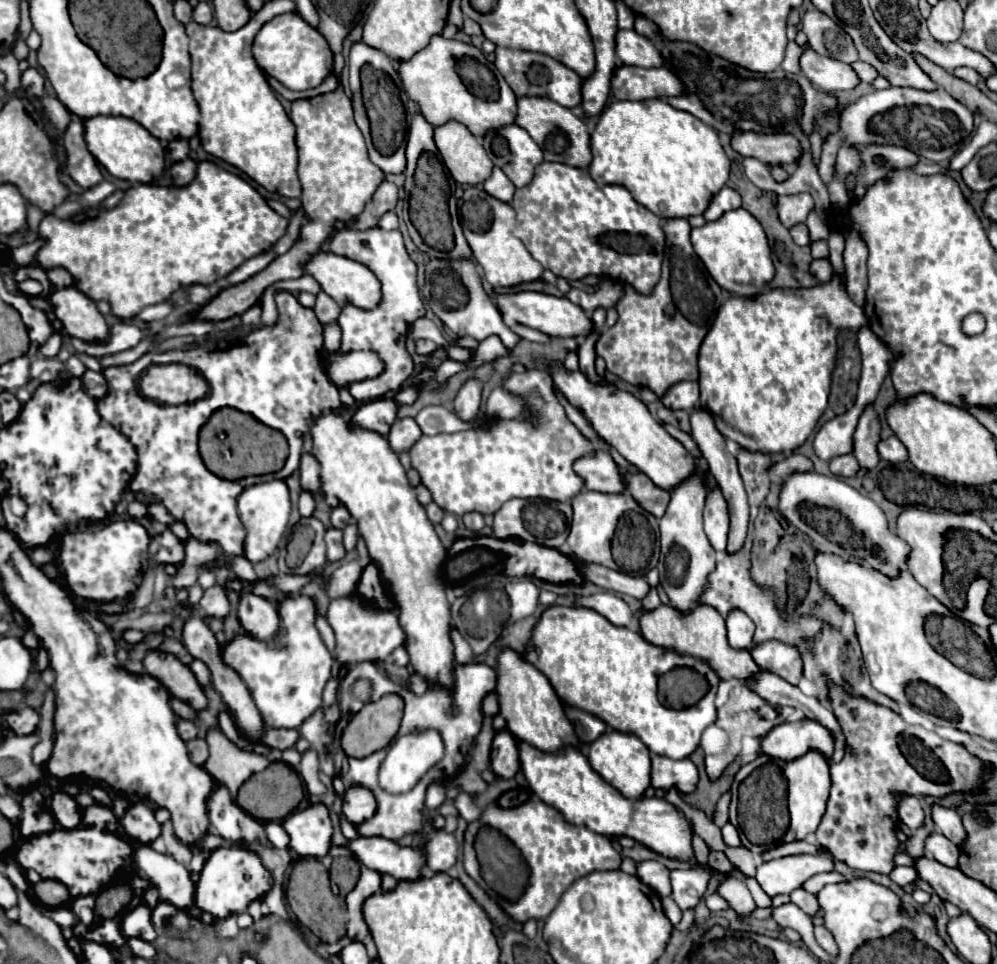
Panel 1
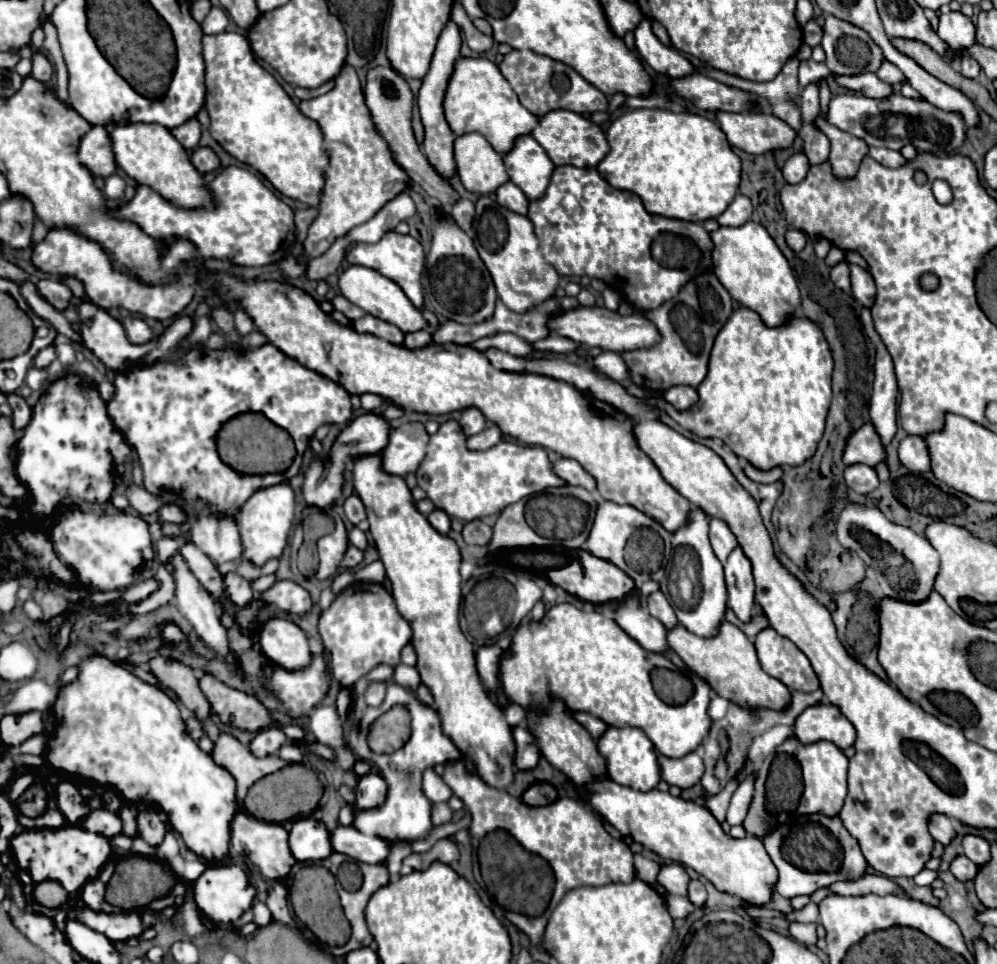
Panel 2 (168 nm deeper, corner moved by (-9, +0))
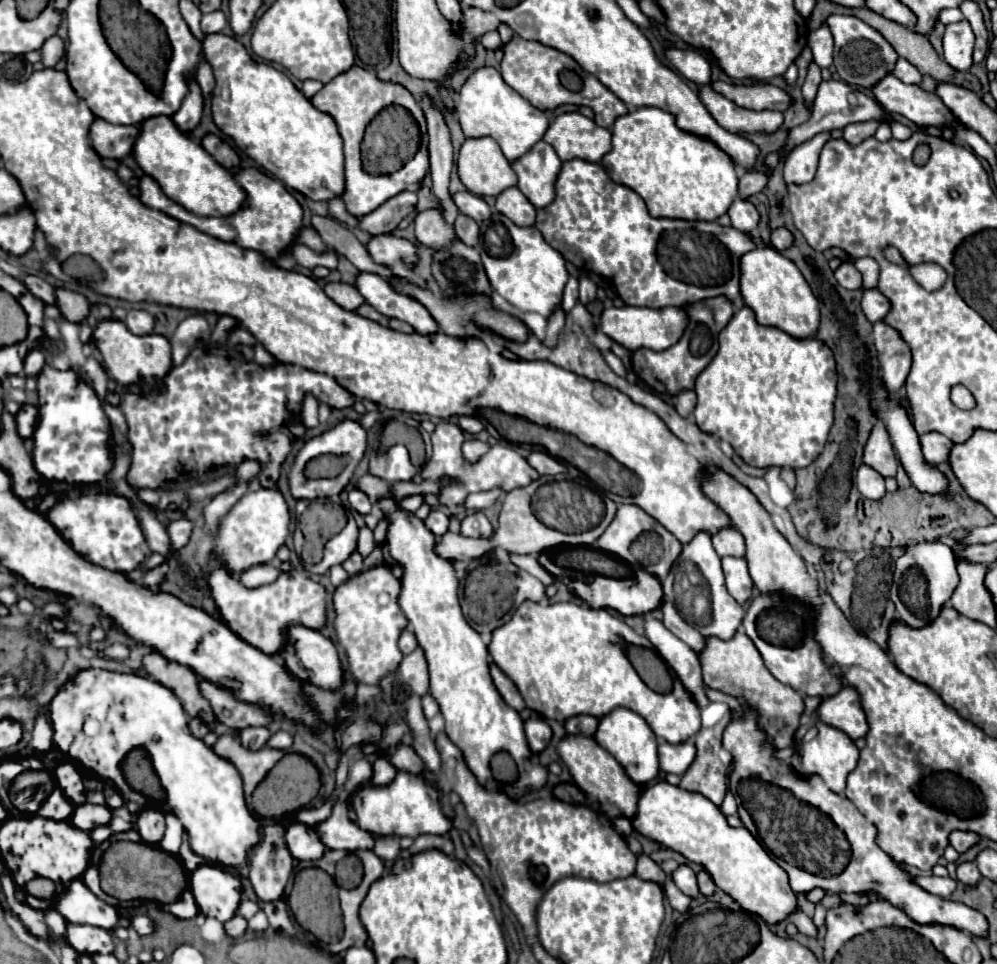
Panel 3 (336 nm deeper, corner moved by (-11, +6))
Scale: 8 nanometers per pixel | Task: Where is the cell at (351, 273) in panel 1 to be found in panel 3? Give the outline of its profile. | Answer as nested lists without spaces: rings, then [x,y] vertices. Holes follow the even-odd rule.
[[[360,274],[356,280],[356,288],[366,298],[370,306],[374,306],[380,314],[388,318],[398,318],[408,322],[418,334],[436,334],[438,324],[428,314],[428,310],[402,294],[396,294],[388,280],[380,278],[378,274]]]

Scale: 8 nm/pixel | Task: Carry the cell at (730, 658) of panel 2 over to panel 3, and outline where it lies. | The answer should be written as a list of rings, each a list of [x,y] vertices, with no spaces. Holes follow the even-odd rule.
[[[736,632],[732,640],[708,638],[706,648],[700,654],[700,664],[702,664],[704,684],[708,688],[740,698],[742,702],[758,710],[760,726],[766,730],[766,734],[770,736],[776,748],[788,748],[794,744],[794,734],[800,724],[800,714],[804,712],[804,700],[794,688],[778,682],[770,674],[770,670],[762,662],[760,652],[744,632]]]

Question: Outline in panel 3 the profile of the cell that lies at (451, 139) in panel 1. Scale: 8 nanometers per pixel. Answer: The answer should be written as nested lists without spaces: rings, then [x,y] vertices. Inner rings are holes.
[[[468,138],[460,148],[458,158],[458,176],[468,192],[476,196],[498,196],[506,188],[512,188],[518,184],[518,178],[510,166],[510,162],[504,158],[498,142],[494,138]]]

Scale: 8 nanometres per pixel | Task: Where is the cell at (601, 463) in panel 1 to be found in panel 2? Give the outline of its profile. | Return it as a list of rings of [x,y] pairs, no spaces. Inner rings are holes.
[[[560,458],[554,462],[554,472],[566,480],[568,484],[572,486],[582,486],[586,488],[588,492],[596,492],[596,484],[594,484],[594,478],[586,472],[586,468],[582,468],[582,464],[578,464],[576,460],[566,460],[566,458]]]

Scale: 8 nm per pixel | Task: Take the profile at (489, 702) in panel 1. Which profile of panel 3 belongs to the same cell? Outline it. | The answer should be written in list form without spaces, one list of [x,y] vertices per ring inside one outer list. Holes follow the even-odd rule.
[[[522,602],[514,616],[492,632],[492,642],[488,644],[488,652],[496,666],[516,684],[520,694],[526,700],[526,706],[544,716],[546,720],[564,722],[576,714],[592,714],[594,718],[602,718],[612,712],[616,706],[628,708],[640,714],[652,732],[672,744],[680,744],[694,736],[700,730],[700,708],[684,690],[680,680],[676,678],[670,694],[658,694],[640,680],[630,660],[626,658],[624,646],[630,643],[631,627],[626,625],[618,615],[608,614],[604,608],[592,608],[586,602],[560,602],[555,604],[536,604]],[[530,688],[534,688],[536,696],[530,696]]]

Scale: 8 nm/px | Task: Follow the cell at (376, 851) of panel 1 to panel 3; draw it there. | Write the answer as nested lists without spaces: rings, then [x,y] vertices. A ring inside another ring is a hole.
[[[338,798],[332,814],[314,826],[320,834],[320,840],[330,850],[370,850],[374,846],[374,836],[366,830],[360,830],[348,816],[346,816],[346,798]]]

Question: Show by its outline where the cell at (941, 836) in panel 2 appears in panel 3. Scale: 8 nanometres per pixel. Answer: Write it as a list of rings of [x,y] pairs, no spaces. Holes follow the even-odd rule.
[[[956,830],[956,832],[950,834],[950,844],[956,848],[958,854],[964,854],[976,842],[980,842],[980,836],[978,834],[972,834],[972,832],[960,832],[960,830]]]

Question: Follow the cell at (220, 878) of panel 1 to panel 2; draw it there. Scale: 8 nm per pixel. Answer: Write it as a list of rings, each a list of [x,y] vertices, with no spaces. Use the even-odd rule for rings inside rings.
[[[226,864],[226,866],[208,866],[206,872],[194,882],[194,898],[200,912],[216,924],[236,922],[254,902],[256,888],[250,882],[248,868],[244,864]]]

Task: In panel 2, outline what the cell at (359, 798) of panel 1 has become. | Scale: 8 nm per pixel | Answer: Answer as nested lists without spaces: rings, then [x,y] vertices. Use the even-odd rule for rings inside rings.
[[[370,772],[360,778],[356,786],[356,808],[378,808],[386,800],[386,782],[376,772]]]

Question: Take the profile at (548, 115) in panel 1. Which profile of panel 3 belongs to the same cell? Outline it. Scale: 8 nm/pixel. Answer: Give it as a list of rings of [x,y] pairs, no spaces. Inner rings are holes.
[[[566,112],[554,118],[544,140],[552,144],[562,162],[572,158],[600,162],[600,158],[612,148],[612,132],[578,112]]]

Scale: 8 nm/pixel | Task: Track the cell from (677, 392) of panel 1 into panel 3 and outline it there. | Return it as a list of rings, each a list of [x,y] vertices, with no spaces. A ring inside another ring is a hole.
[[[684,390],[676,396],[670,398],[671,404],[674,404],[676,412],[682,416],[682,418],[688,418],[696,406],[696,394],[692,390]]]

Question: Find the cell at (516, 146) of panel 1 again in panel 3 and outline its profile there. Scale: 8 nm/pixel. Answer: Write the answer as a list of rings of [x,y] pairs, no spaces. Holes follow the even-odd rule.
[[[538,142],[528,154],[512,162],[512,168],[518,174],[520,192],[536,206],[536,210],[548,206],[556,196],[554,184],[560,166],[562,162],[548,142]]]

